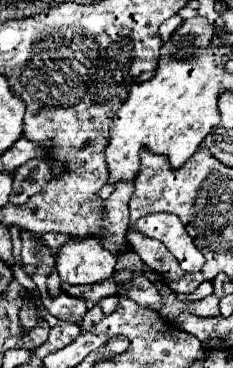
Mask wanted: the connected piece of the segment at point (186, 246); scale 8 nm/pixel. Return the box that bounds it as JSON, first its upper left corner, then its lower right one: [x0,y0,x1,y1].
[134,213,204,271]

